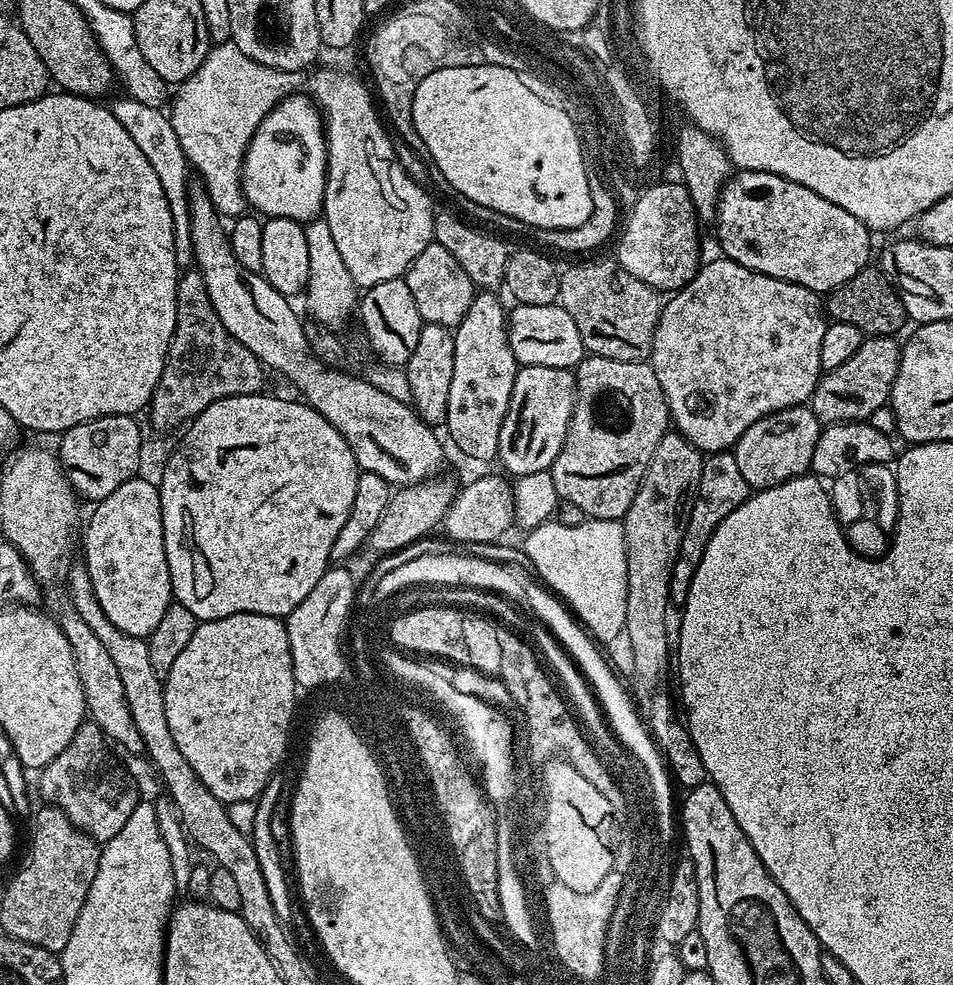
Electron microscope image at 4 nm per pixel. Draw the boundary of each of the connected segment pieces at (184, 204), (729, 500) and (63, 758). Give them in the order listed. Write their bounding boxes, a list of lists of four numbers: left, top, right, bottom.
[[110,96,195,270],[671,451,750,598],[38,722,138,842]]

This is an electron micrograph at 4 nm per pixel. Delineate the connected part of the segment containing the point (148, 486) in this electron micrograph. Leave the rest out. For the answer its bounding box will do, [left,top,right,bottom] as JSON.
[82,478,173,638]

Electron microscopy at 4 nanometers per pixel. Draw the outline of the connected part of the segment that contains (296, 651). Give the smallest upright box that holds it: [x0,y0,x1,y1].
[286,566,357,685]

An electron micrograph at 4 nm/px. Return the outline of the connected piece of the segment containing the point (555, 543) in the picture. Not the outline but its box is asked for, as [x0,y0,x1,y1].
[524,518,626,641]

